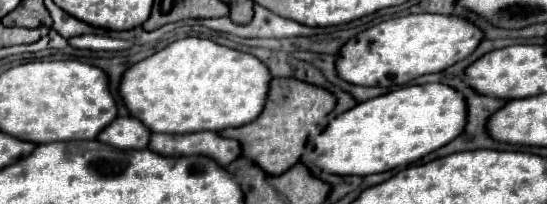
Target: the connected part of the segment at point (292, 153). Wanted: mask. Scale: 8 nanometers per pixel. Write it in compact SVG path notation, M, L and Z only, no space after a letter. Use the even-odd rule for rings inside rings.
M274 78L262 114L250 124L222 130L220 136L240 140L244 156L254 160L264 172L278 176L290 170L300 160L310 130L318 126L334 110L334 106L336 106L336 96L322 86L314 86L298 78Z

